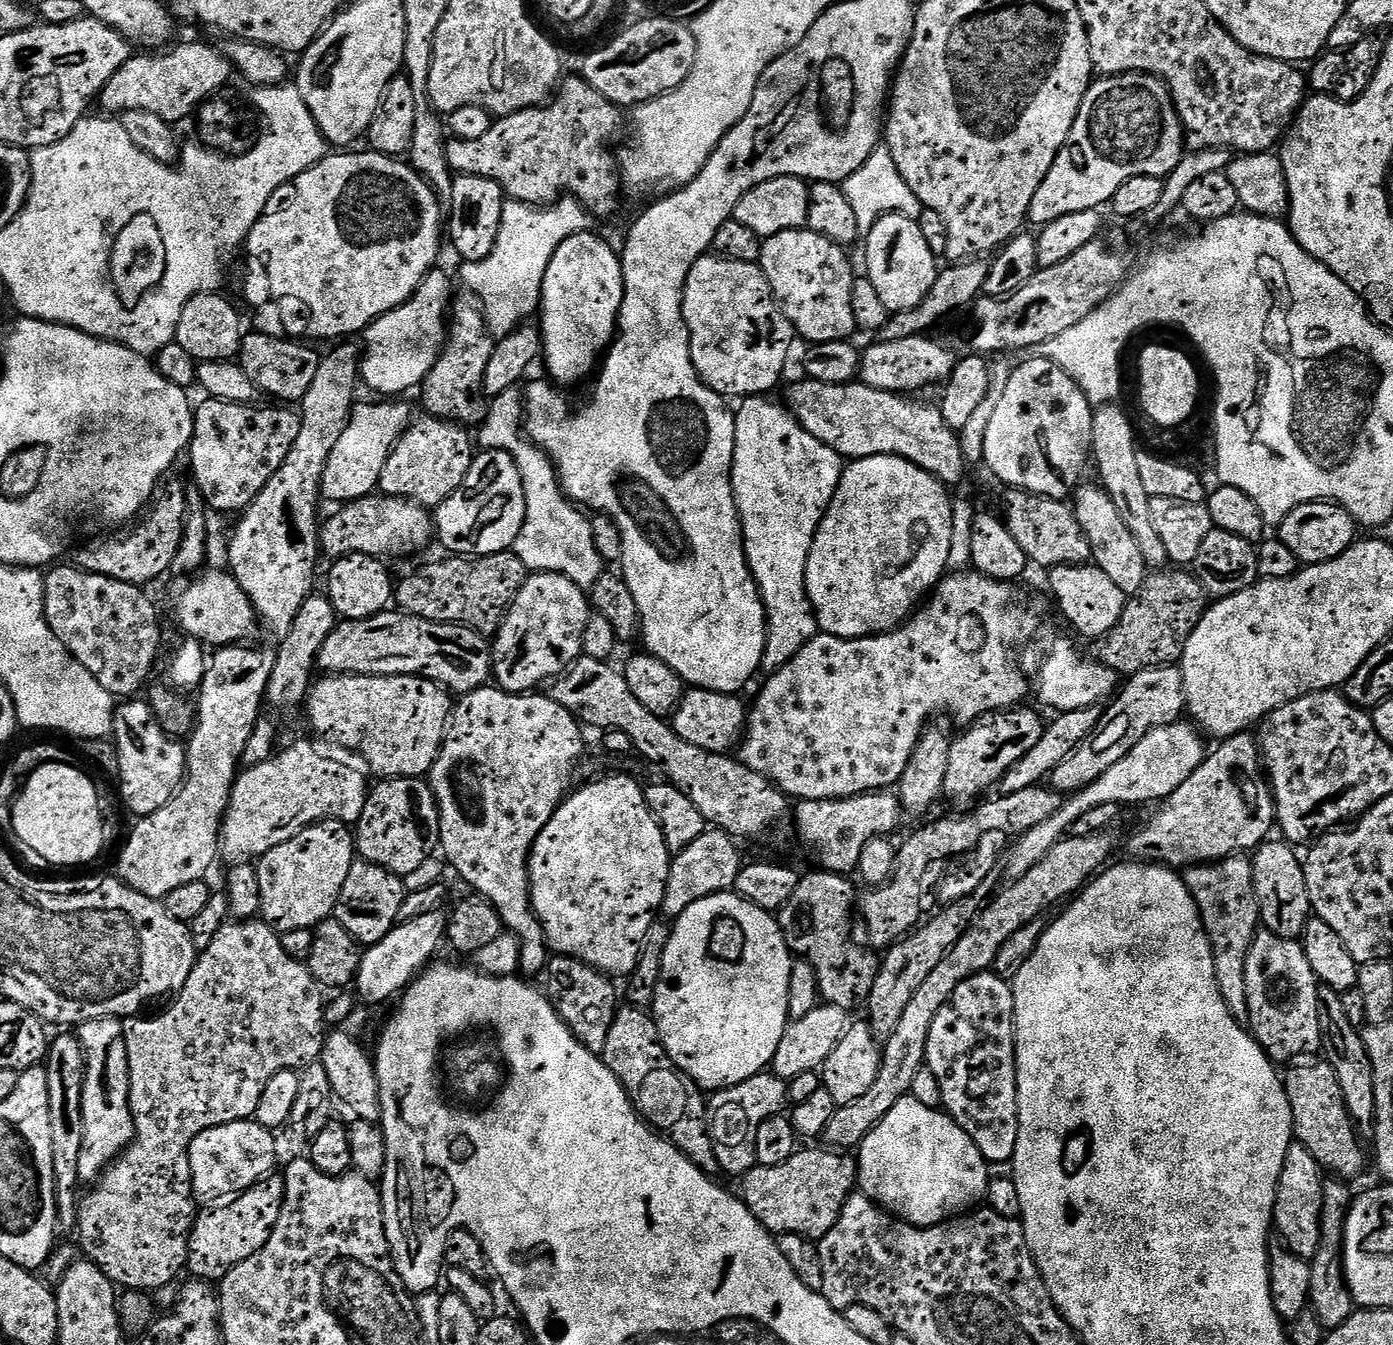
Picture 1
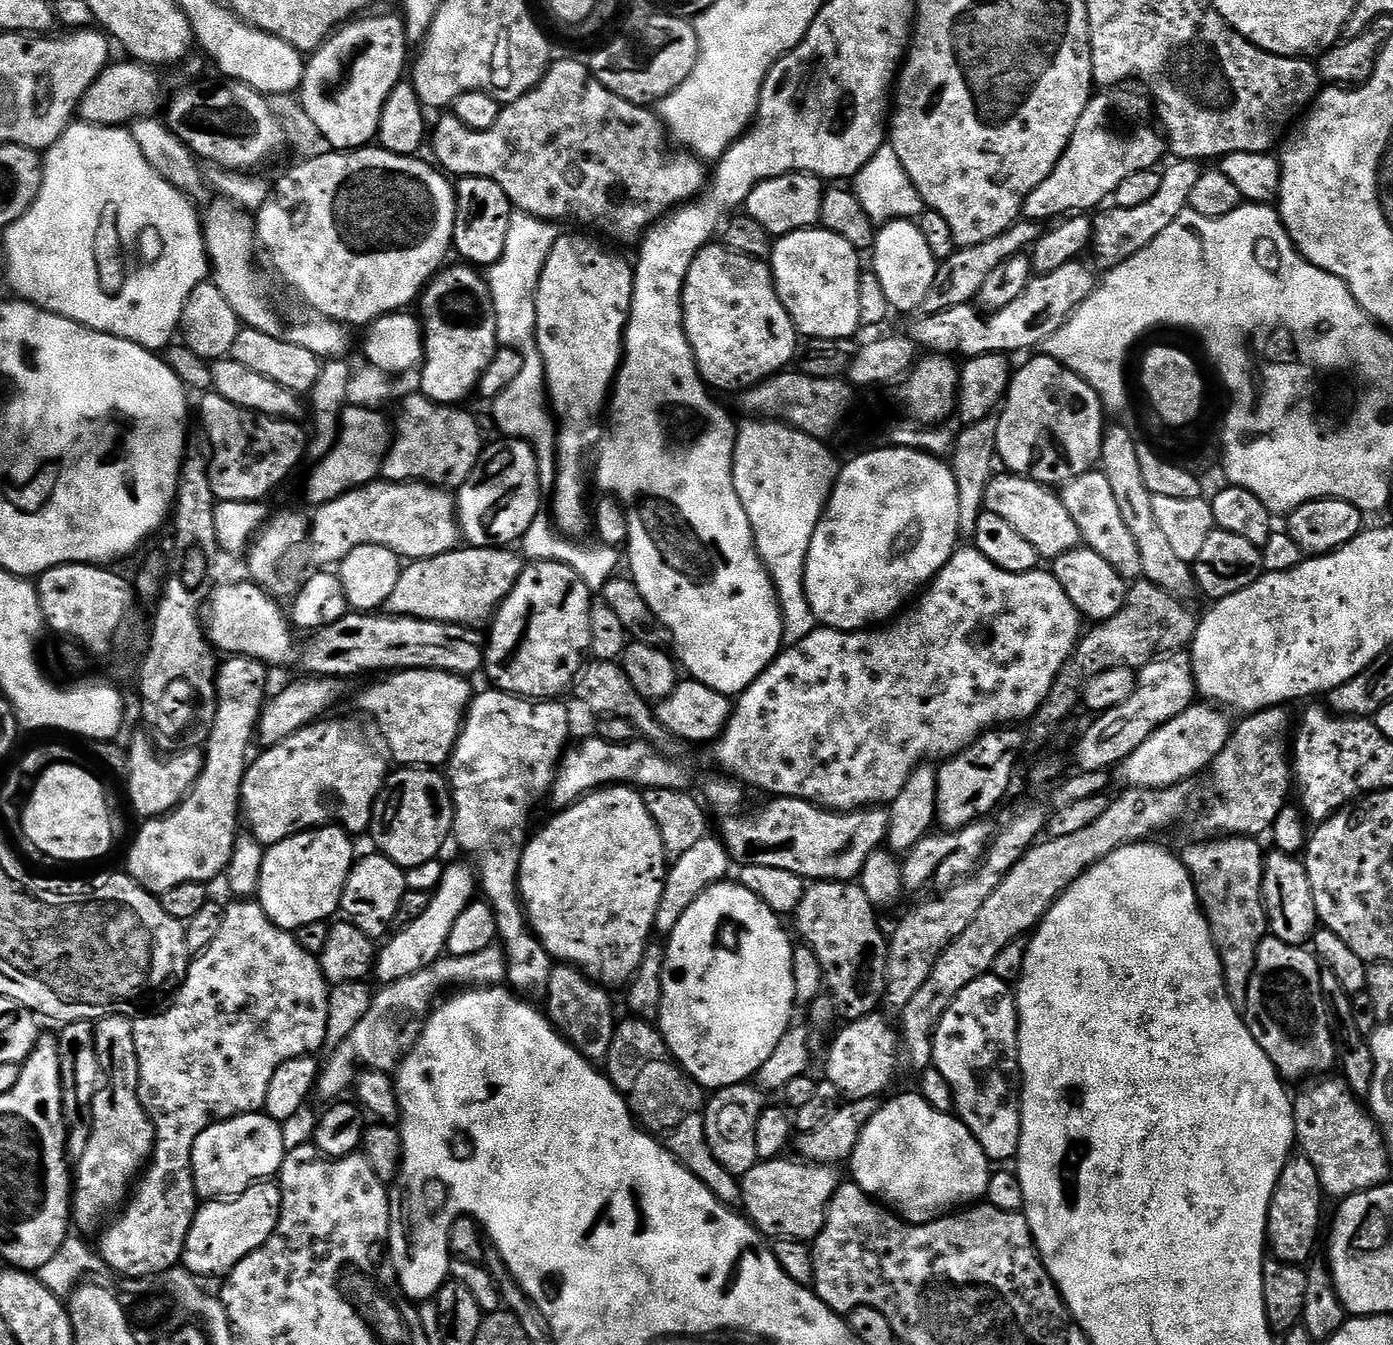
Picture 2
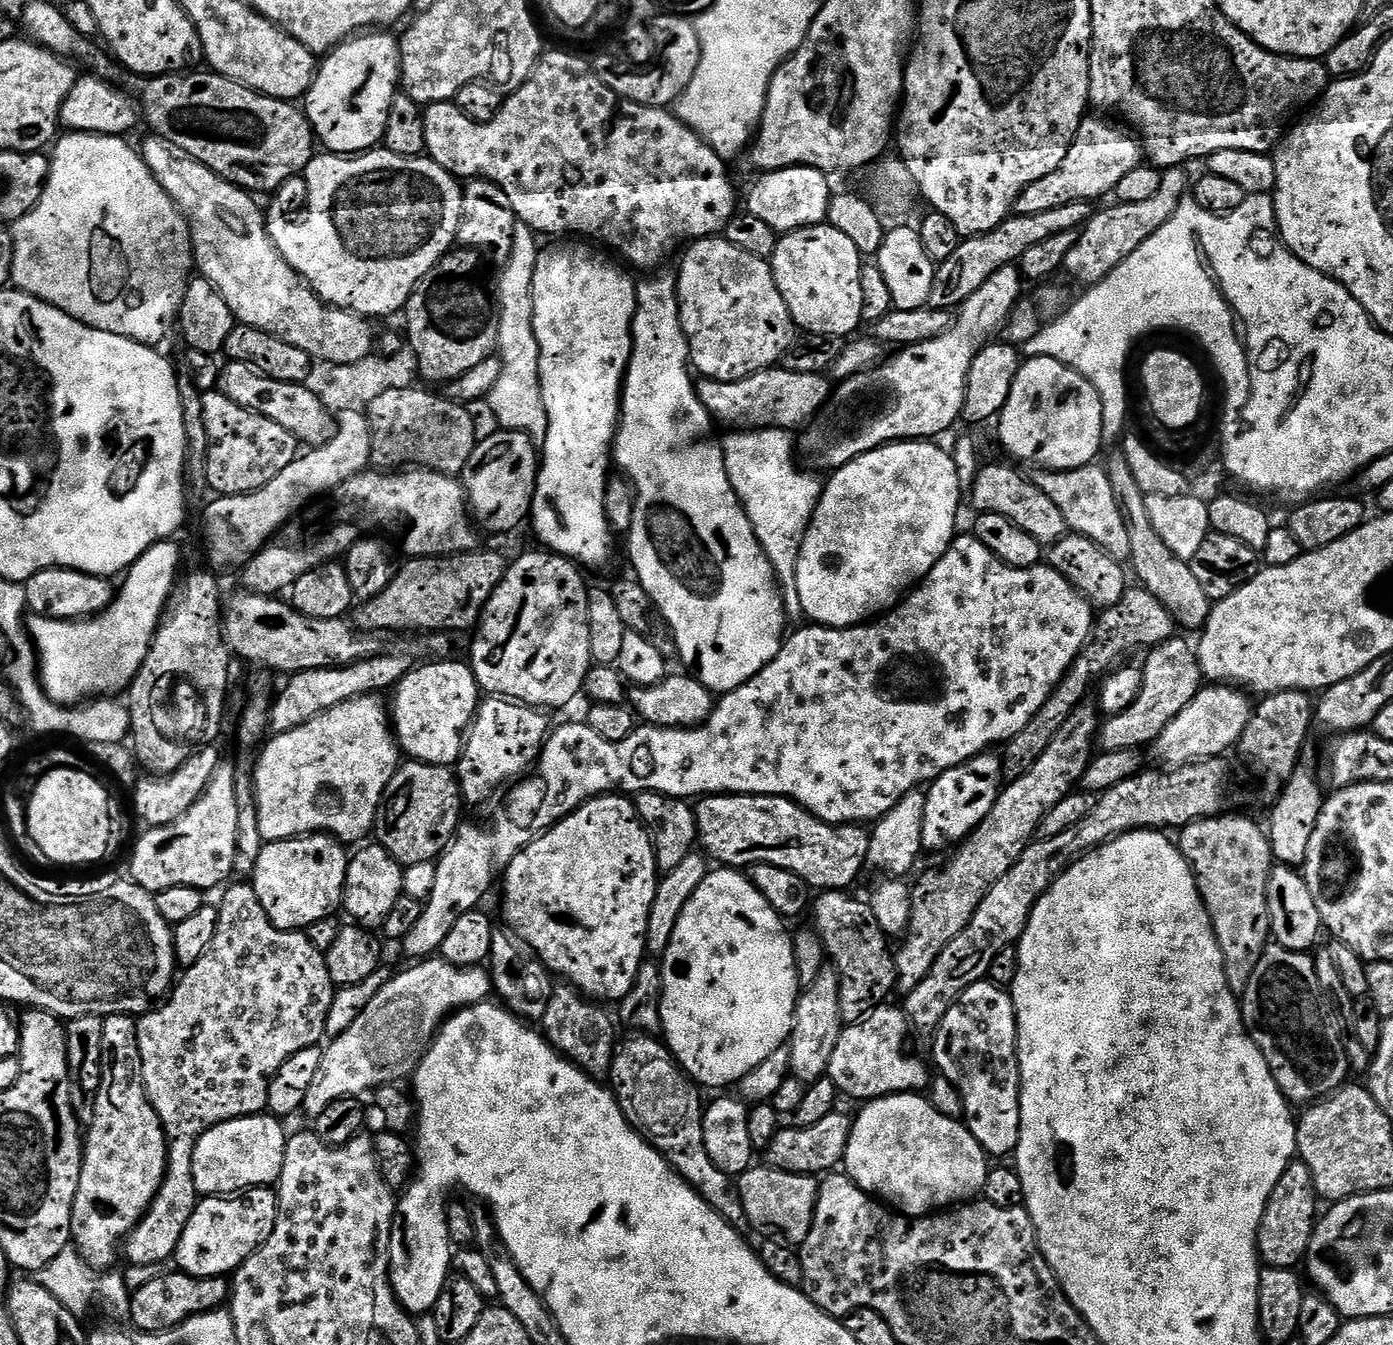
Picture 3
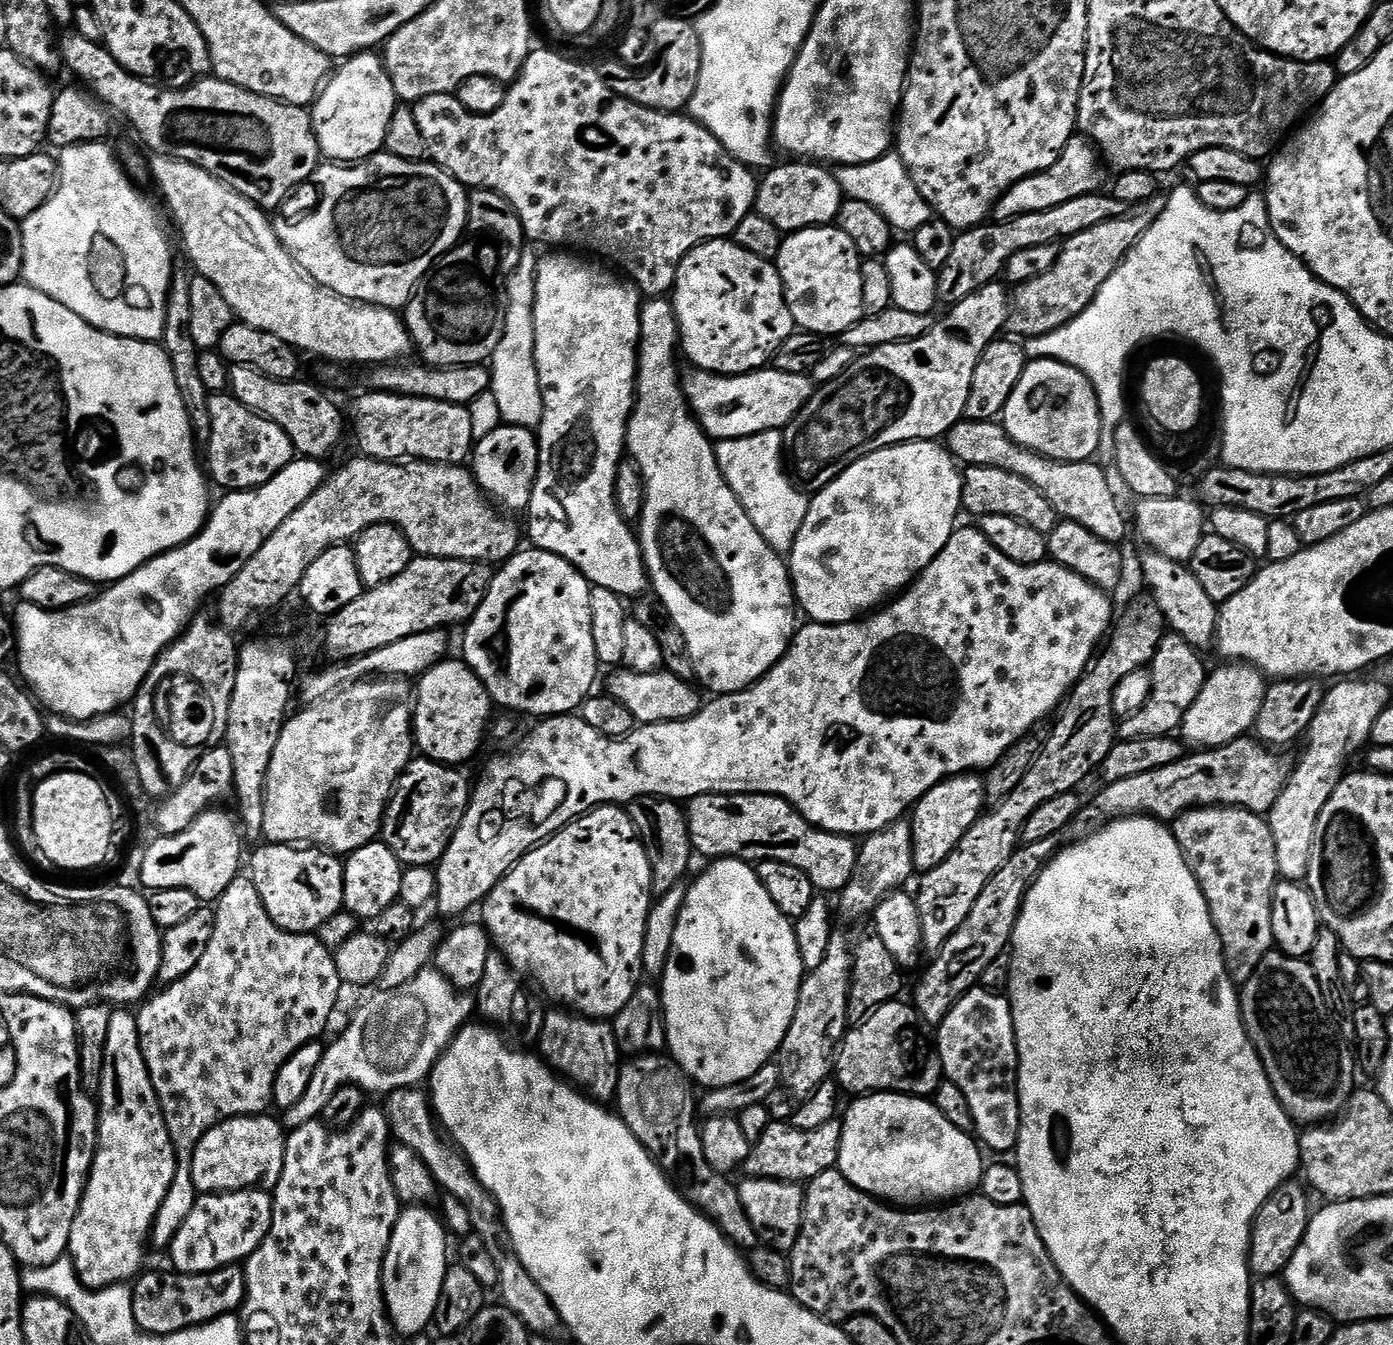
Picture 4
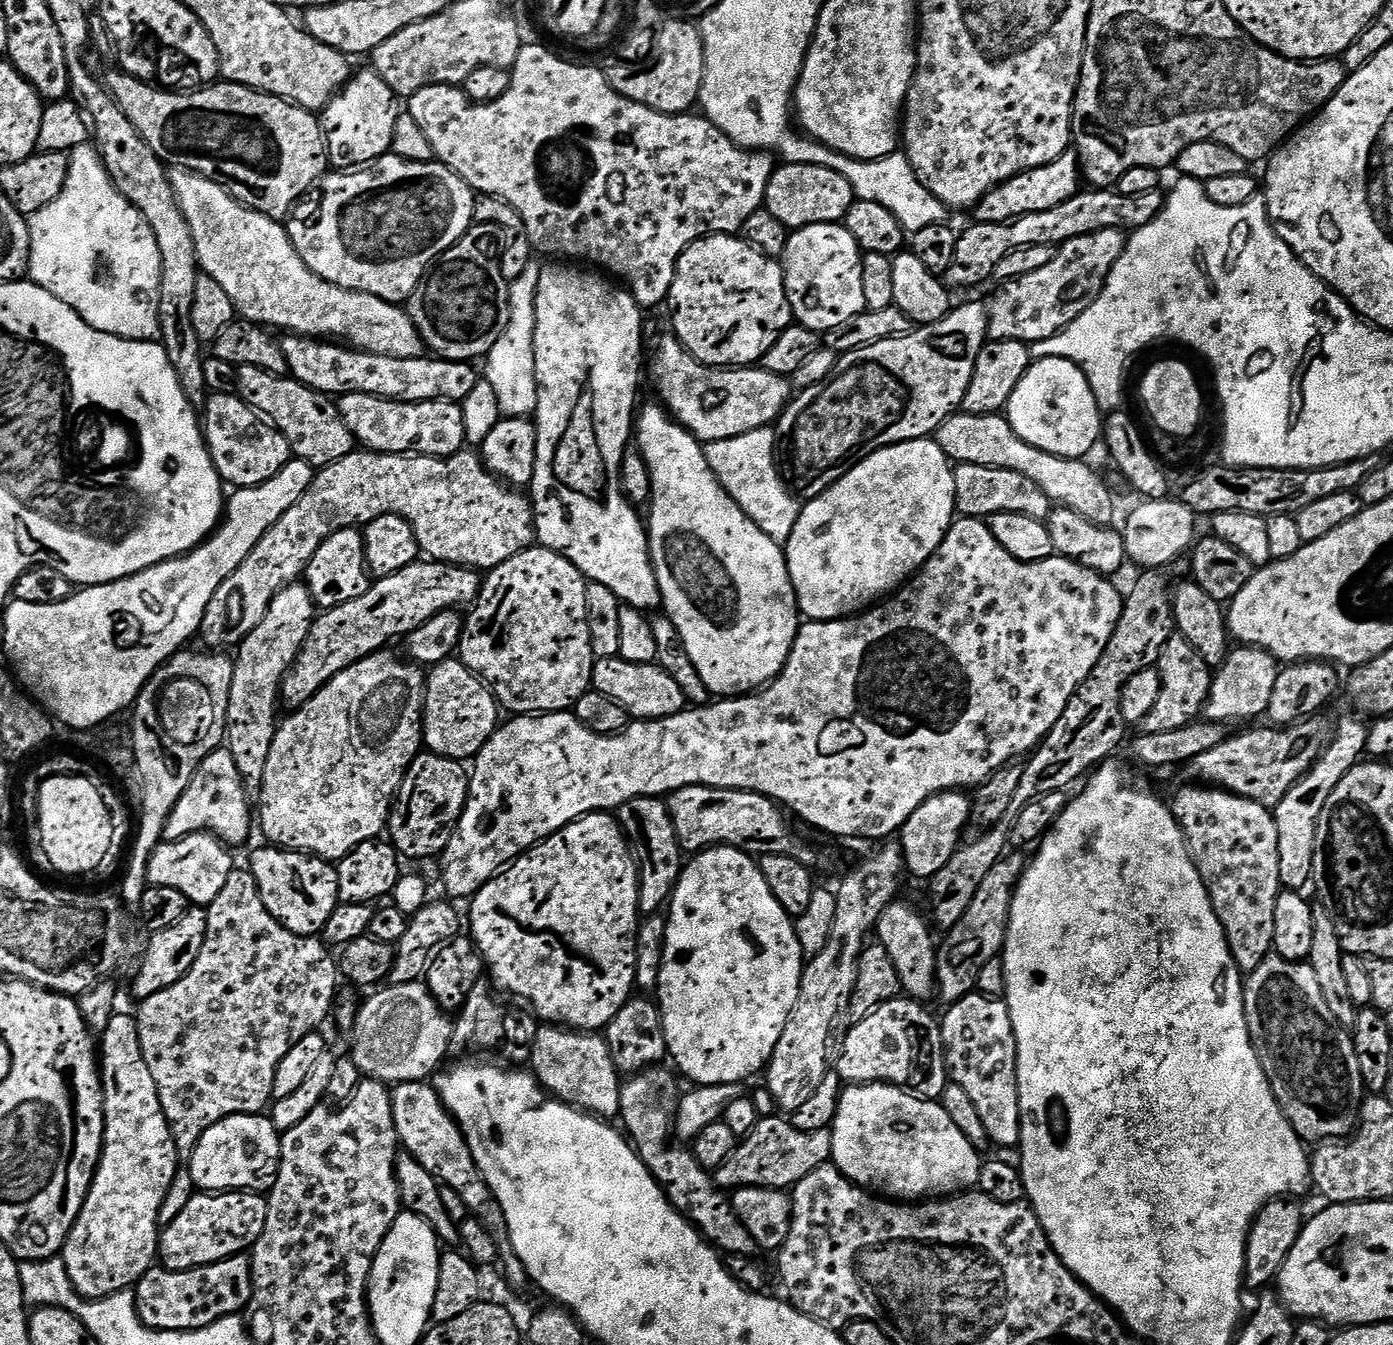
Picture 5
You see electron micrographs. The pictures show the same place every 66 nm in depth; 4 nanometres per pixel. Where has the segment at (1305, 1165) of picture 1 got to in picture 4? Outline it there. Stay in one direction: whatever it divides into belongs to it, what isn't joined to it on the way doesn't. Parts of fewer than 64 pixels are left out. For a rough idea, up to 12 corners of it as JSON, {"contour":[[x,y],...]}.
{"contour":[[1303,1183],[1278,1186],[1258,1210],[1253,1277],[1280,1276],[1314,1208]]}

